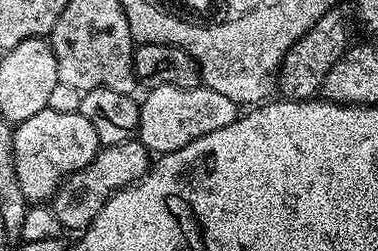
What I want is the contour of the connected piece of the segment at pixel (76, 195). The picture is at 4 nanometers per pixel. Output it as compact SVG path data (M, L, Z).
M135 138L126 140L122 144L107 144L95 156L91 164L86 164L79 172L66 177L52 197L52 209L63 229L78 228L85 230L104 210L107 199L141 180L152 167L152 153L142 145L141 140Z

